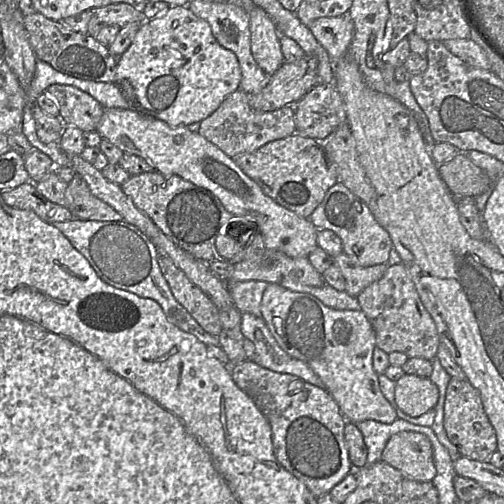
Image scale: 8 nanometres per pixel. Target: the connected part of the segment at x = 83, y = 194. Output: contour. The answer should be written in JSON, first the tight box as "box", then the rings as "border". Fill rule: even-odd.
{"box":[66,174,123,221],"border":[[[75,174],[66,188],[68,209],[73,219],[90,221],[119,221],[123,217],[110,205],[95,197],[86,181]]]}

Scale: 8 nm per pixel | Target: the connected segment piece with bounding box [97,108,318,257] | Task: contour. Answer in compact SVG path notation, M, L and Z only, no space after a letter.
M105 109L97 131L124 153L146 159L163 175L177 175L210 191L227 212L255 222L263 236L266 249L278 250L290 257L308 257L317 245L318 229L309 220L279 205L264 194L261 187L248 177L217 146L186 126L171 127L164 121L133 109Z

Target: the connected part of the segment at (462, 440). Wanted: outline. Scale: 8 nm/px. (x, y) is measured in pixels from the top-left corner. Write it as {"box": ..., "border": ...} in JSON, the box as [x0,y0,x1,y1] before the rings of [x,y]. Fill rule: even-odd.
{"box":[443,379,497,461],"border":[[[450,379],[446,389],[443,423],[447,437],[461,456],[488,461],[497,450],[496,433],[484,411],[480,394],[466,379]]]}

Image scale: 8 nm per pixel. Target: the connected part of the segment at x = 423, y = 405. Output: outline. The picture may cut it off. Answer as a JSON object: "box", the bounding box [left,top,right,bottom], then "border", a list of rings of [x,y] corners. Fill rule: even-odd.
{"box":[394,374,439,417],"border":[[[405,374],[396,381],[394,400],[406,415],[419,417],[435,408],[439,390],[430,378]]]}

